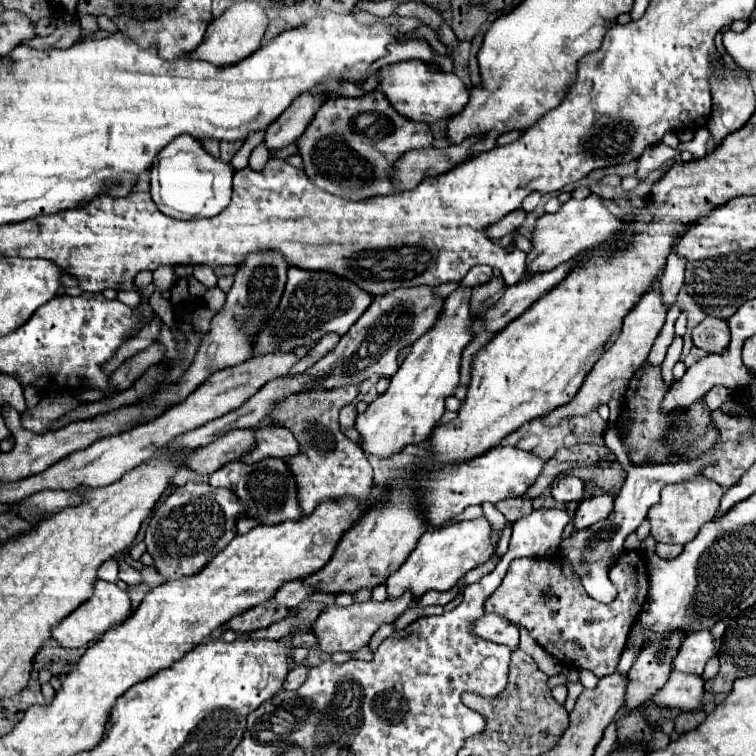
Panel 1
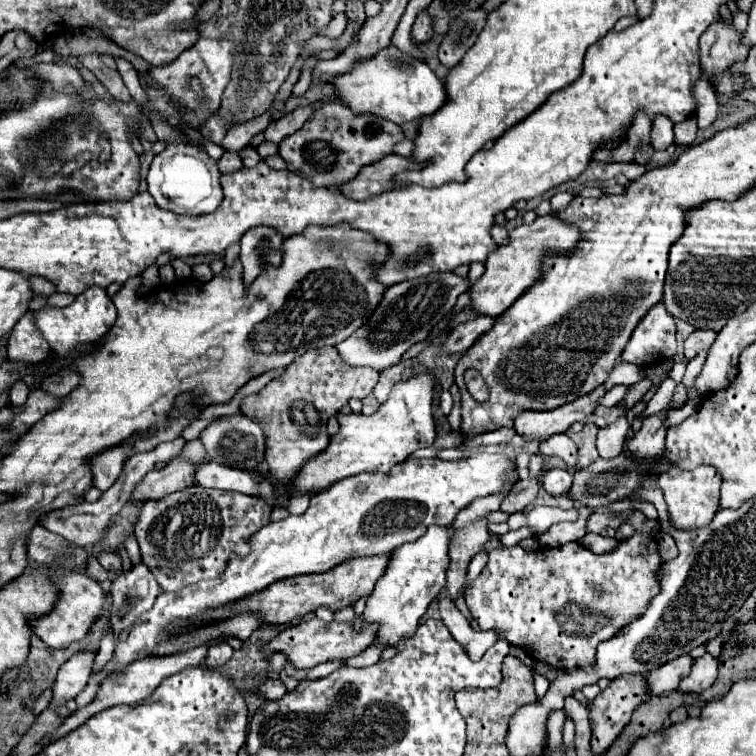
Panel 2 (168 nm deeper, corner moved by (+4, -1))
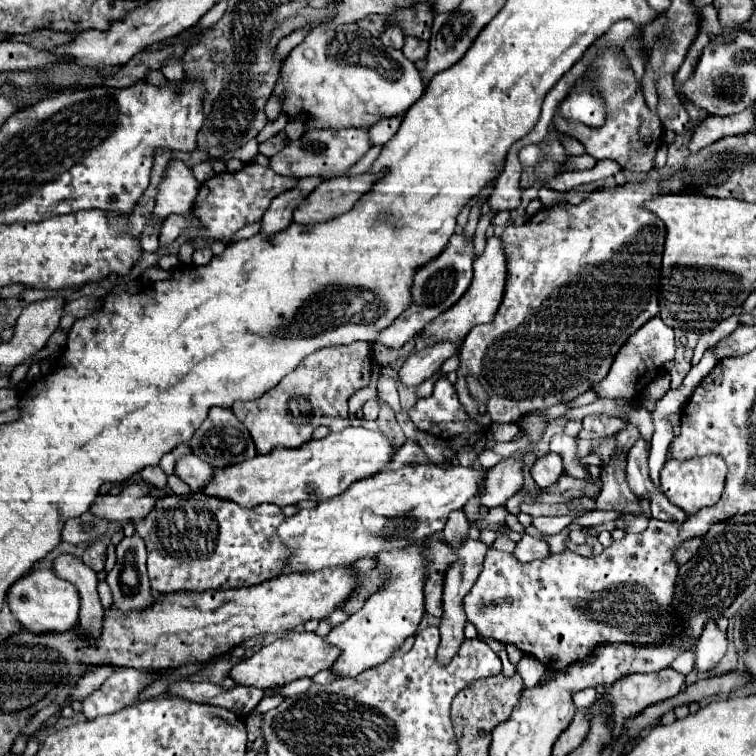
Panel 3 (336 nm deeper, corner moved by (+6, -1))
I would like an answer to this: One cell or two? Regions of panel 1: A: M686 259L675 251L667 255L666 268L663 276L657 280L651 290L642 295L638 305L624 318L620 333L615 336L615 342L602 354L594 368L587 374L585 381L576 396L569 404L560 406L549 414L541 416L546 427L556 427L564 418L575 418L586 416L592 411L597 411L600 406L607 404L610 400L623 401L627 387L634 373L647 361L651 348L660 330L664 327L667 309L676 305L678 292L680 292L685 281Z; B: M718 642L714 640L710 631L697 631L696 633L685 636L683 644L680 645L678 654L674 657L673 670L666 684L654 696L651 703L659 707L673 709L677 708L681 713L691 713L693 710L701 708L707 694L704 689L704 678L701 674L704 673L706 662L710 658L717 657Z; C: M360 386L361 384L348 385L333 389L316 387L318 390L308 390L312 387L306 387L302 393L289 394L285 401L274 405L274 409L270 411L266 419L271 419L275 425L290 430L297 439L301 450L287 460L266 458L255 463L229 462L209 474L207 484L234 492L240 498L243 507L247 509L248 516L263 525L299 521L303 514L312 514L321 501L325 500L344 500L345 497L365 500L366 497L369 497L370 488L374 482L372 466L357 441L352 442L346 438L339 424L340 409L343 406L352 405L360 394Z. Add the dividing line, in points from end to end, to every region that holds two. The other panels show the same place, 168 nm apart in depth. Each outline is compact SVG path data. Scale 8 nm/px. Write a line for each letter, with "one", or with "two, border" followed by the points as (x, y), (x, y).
A: two, border (657, 280), (660, 285), (661, 297), (667, 308)
B: two, border (673, 669), (687, 672), (700, 675)
C: two, border (286, 460), (292, 477), (296, 481), (297, 502), (303, 513)

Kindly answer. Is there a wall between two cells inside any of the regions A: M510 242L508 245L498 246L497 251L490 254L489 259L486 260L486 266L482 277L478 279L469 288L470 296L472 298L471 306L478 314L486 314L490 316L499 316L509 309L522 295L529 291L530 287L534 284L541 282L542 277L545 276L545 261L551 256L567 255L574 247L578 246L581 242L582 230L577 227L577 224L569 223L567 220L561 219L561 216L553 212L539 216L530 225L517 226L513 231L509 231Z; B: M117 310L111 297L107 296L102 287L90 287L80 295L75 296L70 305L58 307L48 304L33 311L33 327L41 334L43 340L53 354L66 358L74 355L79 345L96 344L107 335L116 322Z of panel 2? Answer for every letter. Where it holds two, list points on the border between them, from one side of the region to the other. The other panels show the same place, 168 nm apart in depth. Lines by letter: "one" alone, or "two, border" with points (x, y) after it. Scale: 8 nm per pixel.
A: one
B: one

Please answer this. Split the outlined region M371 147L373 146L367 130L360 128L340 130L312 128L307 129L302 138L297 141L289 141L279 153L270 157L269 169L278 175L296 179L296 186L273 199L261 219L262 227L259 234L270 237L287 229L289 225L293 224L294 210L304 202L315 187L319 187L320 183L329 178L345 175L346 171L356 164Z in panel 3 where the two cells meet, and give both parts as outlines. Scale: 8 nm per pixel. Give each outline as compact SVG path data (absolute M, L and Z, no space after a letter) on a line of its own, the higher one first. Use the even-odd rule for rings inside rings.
M307 129L302 138L289 141L279 153L270 157L270 167L278 175L300 180L304 177L327 176L329 178L342 176L356 164L370 148L371 141L366 129Z
M311 176L297 180L296 186L290 191L286 191L273 199L272 204L268 207L261 219L261 230L259 234L270 237L277 234L283 229L287 229L293 224L292 215L296 207L304 202L309 193L319 187L320 183L329 179L327 176Z

